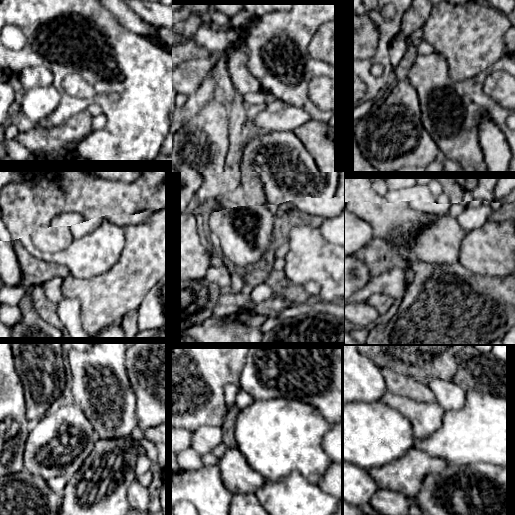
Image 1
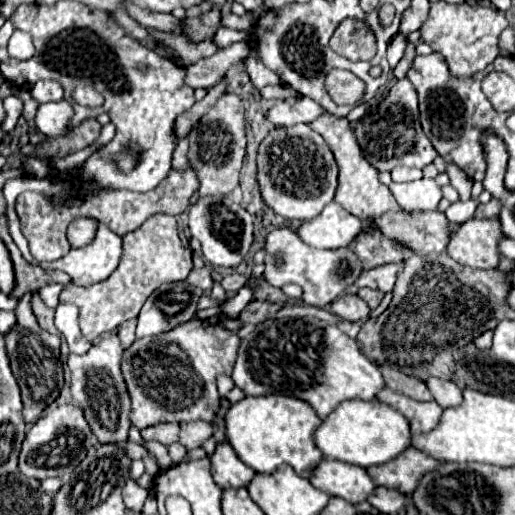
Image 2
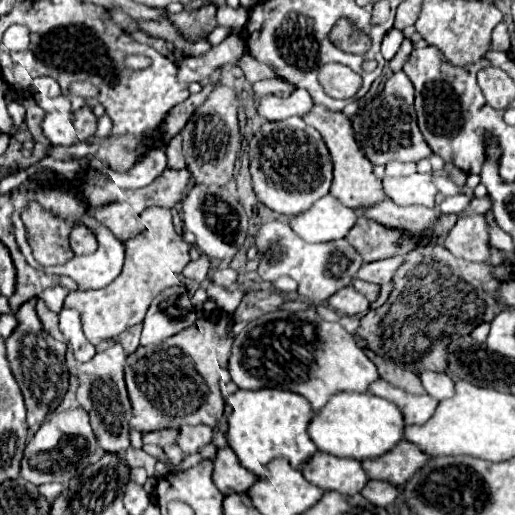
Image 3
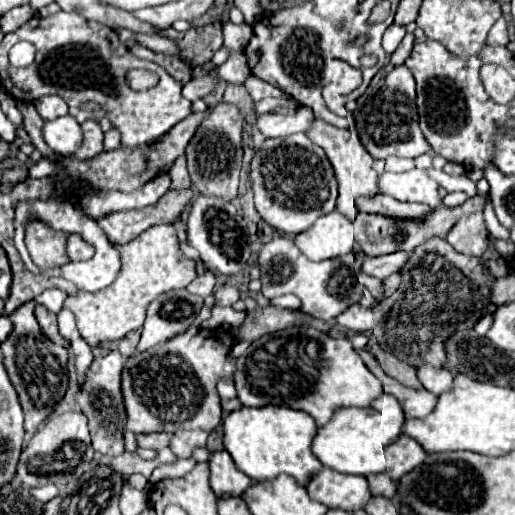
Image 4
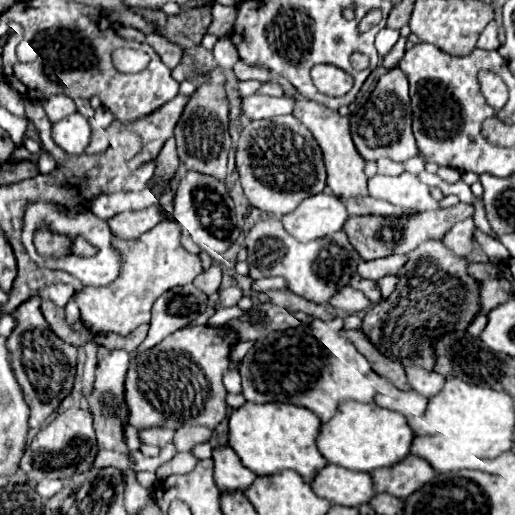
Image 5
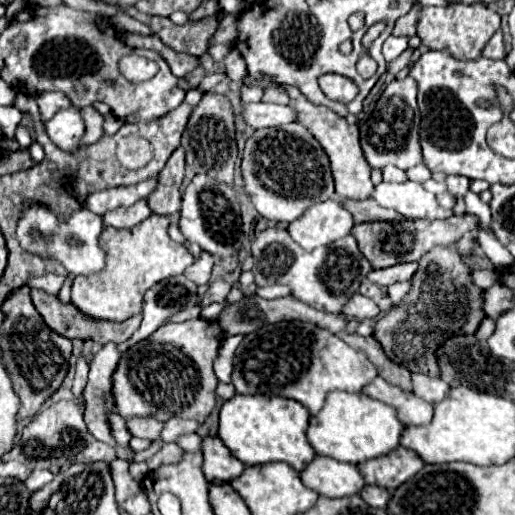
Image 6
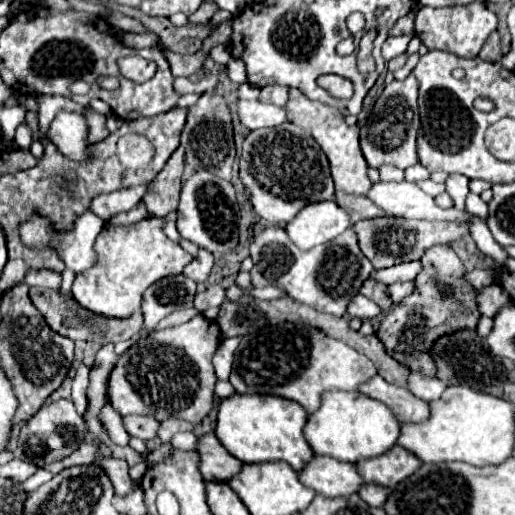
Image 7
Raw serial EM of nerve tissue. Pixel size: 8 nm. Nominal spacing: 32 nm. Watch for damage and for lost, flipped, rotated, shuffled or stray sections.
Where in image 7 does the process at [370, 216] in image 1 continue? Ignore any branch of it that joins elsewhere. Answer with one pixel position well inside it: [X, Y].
[325, 124]

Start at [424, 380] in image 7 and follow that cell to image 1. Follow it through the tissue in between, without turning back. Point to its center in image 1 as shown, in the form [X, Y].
[448, 395]

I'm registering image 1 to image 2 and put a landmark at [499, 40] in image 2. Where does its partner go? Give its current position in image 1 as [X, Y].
[500, 40]

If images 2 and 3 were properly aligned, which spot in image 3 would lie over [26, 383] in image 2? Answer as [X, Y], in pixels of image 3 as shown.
[30, 389]

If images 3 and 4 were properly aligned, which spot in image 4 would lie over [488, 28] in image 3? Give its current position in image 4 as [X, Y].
[490, 23]

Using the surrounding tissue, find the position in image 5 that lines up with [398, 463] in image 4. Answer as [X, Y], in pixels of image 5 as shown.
[408, 482]

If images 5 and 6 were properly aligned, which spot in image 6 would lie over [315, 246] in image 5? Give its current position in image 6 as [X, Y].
[323, 254]

